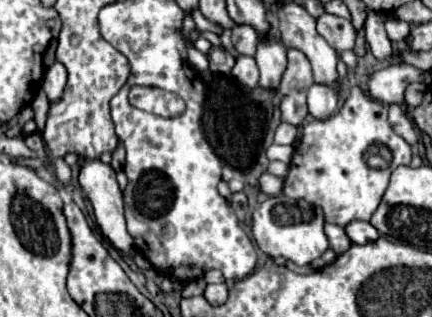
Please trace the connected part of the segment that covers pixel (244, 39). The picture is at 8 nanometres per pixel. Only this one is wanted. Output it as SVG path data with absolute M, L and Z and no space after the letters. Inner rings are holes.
M235 25L233 27L233 47L241 55L253 57L255 49L257 49L257 43L259 43L259 35L255 33L253 27L249 27L249 25L241 25L241 27Z

